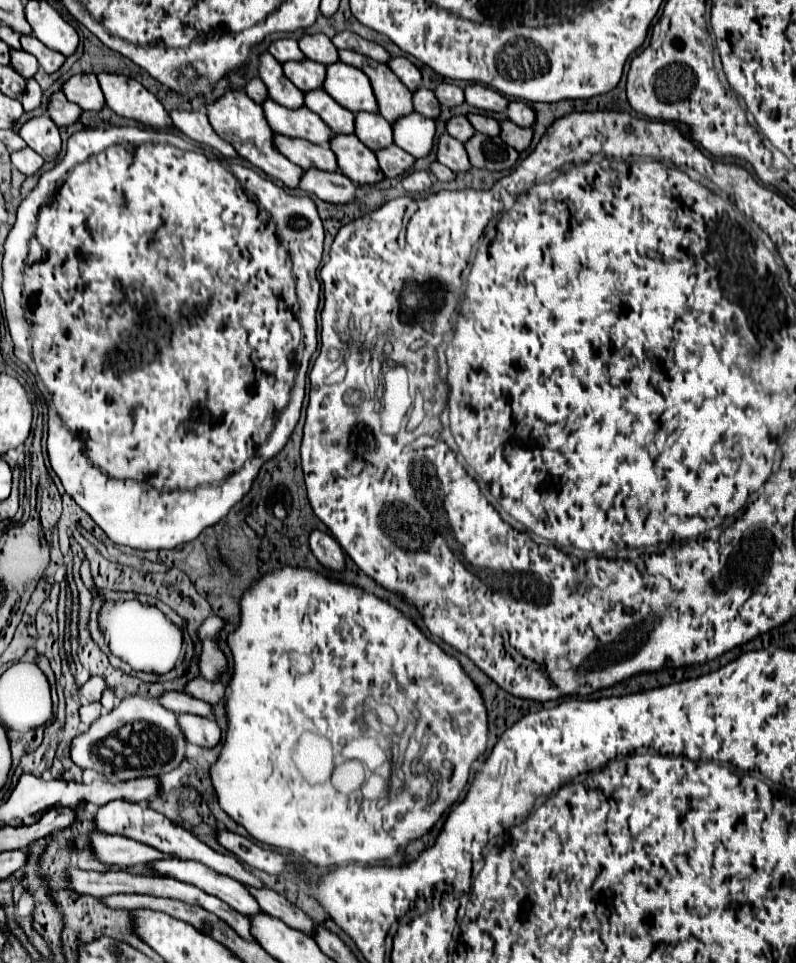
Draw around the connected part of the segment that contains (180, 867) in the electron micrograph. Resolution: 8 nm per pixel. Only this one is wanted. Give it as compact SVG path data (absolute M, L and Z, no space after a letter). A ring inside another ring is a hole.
M166 859L166 861L154 861L154 865L150 865L150 867L156 869L160 875L174 877L178 881L186 881L190 885L200 887L202 891L222 899L224 903L228 903L232 909L236 909L238 913L242 913L246 917L264 913L260 909L258 901L254 897L250 897L250 891L244 885L240 885L232 877L212 871L210 867L206 867L198 861Z

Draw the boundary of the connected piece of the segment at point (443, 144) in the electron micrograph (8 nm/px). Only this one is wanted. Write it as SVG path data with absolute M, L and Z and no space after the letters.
M448 133L440 137L440 143L438 143L438 161L442 165L450 167L454 173L468 171L472 167L464 145L460 141L456 141L454 137L450 137Z

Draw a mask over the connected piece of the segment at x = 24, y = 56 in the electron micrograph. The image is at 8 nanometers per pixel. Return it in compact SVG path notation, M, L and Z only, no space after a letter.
M12 49L12 67L14 71L18 71L24 79L32 79L38 71L38 61L34 61L34 57L30 57L30 53L26 51L14 51Z

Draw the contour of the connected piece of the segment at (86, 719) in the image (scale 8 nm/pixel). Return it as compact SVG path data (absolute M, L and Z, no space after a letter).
M86 703L80 707L80 719L84 725L92 725L102 713L102 705L100 703Z

